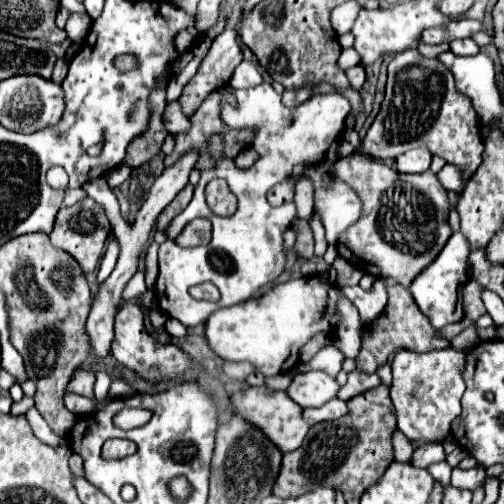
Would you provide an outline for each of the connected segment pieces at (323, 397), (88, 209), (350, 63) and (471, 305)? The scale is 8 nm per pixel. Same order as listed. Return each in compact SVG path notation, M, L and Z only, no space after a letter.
M308 371L296 375L292 385L286 389L288 397L294 399L300 407L320 407L326 401L338 397L340 385L336 377L324 371Z
M84 197L76 205L62 207L58 211L52 233L50 233L50 239L52 239L54 247L60 247L60 249L68 251L80 263L84 273L90 273L90 271L98 269L98 263L104 255L104 245L106 245L110 229L112 227L110 227L110 221L108 221L106 213L104 213L104 207L98 205L90 197Z
M344 49L342 51L342 55L340 55L340 59L338 59L338 65L346 71L346 69L350 69L350 67L354 67L354 65L358 65L360 63L360 55L354 51L354 49Z
M468 281L464 287L464 315L470 321L478 321L478 317L486 315L482 291L484 291L484 287L478 281Z

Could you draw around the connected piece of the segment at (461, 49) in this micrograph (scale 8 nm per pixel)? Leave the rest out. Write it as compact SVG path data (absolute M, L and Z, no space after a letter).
M456 39L450 43L450 51L454 51L456 55L474 55L480 51L480 47L474 39Z

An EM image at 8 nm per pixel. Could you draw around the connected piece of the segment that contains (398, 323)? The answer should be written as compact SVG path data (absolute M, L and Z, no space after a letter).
M392 285L388 289L388 303L386 303L384 315L380 315L380 319L376 323L372 323L372 327L364 327L362 339L364 339L362 341L362 351L356 357L356 365L358 365L356 369L366 371L366 373L374 373L380 365L386 363L386 357L390 353L398 351L398 349L424 353L424 351L450 347L450 341L446 337L442 337L440 331L432 327L430 319L418 309L410 291L400 287L400 285Z

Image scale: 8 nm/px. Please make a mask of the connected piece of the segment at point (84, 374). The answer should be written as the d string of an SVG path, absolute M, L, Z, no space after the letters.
M76 371L72 377L72 383L68 383L66 389L94 399L94 381L96 381L96 377L92 371Z

